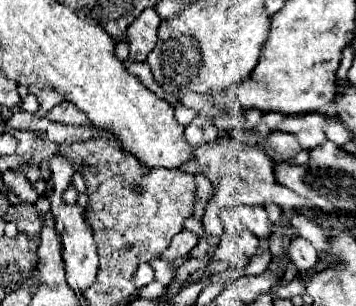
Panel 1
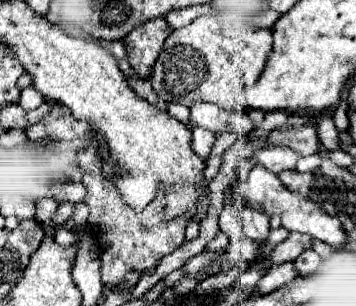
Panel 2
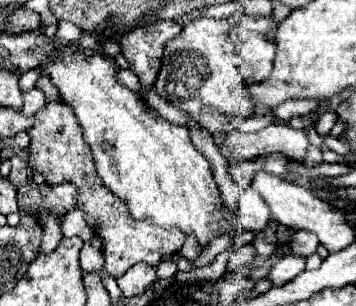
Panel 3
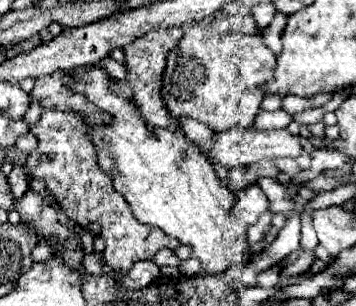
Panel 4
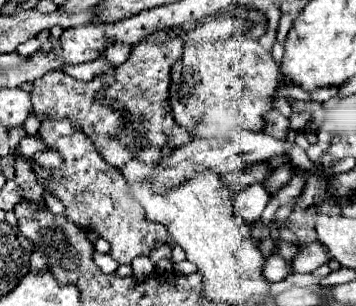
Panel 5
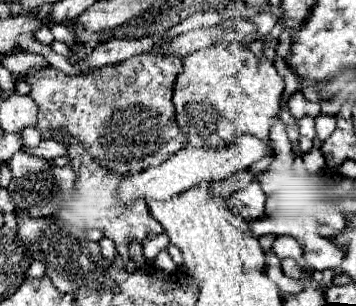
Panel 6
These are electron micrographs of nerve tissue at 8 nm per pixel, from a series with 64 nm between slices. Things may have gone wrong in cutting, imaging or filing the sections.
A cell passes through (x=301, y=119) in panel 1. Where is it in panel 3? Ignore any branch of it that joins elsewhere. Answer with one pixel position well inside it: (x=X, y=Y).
(x=239, y=146)

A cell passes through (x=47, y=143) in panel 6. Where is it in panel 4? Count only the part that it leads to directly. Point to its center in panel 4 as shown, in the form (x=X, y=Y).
(x=28, y=143)

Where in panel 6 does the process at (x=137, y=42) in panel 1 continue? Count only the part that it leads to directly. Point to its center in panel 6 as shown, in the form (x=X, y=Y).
(x=125, y=118)

